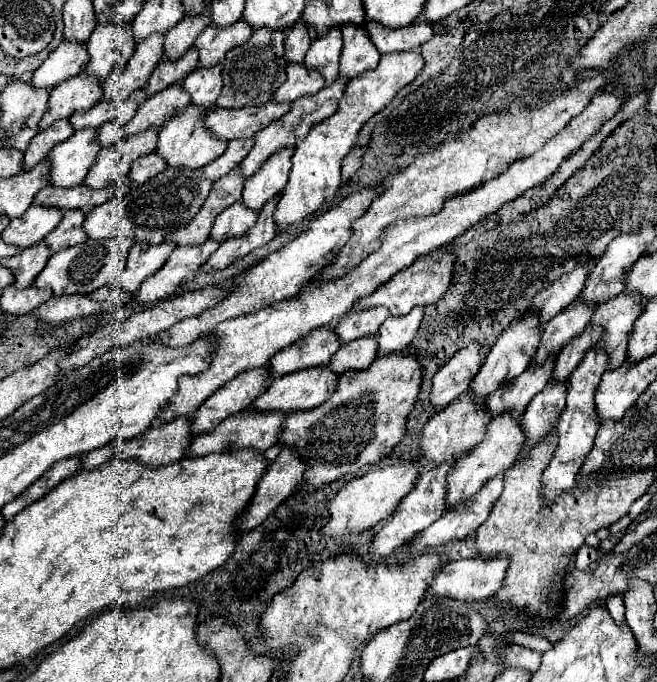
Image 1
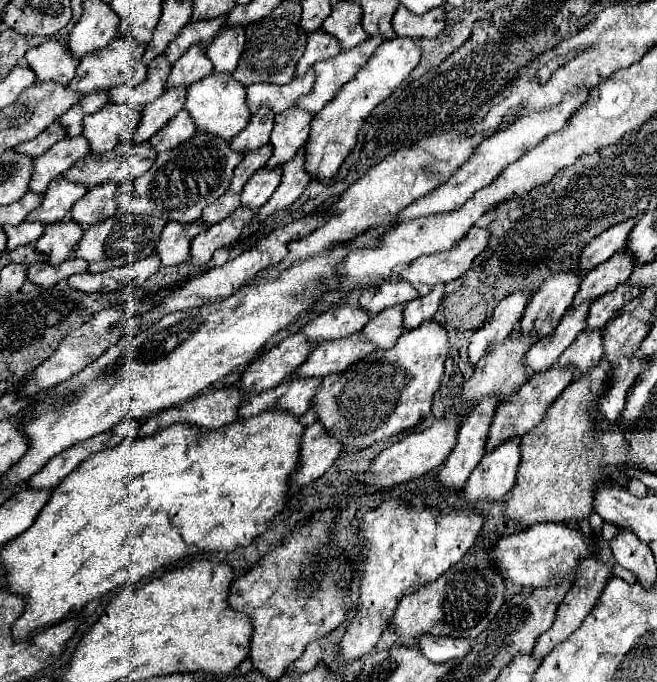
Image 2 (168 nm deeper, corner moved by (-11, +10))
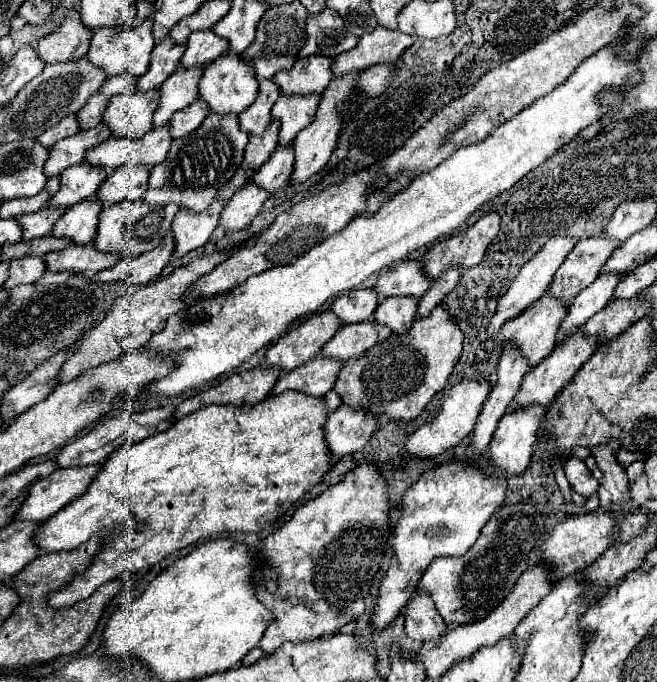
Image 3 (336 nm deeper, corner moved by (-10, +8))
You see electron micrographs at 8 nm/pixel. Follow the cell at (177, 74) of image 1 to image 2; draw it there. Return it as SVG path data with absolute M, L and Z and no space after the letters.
M215 17L215 21L189 21L177 33L177 37L169 43L165 57L171 63L175 63L191 45L195 45L195 43L209 45L211 39L215 37L215 33L223 27L223 21L227 21L227 17Z

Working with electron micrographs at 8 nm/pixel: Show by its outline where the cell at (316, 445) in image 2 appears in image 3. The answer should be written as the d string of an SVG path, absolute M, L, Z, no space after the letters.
M340 405L338 411L334 411L324 423L324 439L330 447L330 455L340 459L344 455L354 455L356 451L362 451L374 427L376 419L366 419L366 415L354 415L350 407Z

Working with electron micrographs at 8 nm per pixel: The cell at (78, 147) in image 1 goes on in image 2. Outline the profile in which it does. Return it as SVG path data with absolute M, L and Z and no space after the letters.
M107 103L97 113L83 119L83 135L89 139L93 153L111 151L123 135L135 133L139 127L143 109L131 109L131 105Z

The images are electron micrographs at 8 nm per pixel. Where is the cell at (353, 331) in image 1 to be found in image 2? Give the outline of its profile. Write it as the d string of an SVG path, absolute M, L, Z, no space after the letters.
M393 279L393 281L383 281L375 289L365 289L359 297L359 307L369 313L369 317L375 317L379 311L393 307L393 305L405 305L413 299L417 299L419 293L407 281L403 279Z

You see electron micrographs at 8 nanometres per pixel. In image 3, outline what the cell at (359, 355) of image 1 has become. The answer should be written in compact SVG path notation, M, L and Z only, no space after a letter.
M406 297L384 299L374 311L374 321L378 325L388 327L396 335L404 335L410 329L412 321L416 319L416 303L418 299L406 299Z

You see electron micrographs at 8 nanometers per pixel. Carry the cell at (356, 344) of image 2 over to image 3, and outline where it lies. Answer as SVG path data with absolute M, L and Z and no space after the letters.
M354 323L354 327L340 327L338 333L322 347L324 357L334 357L346 363L368 351L370 347L386 341L390 331L386 327L378 327L376 323Z

